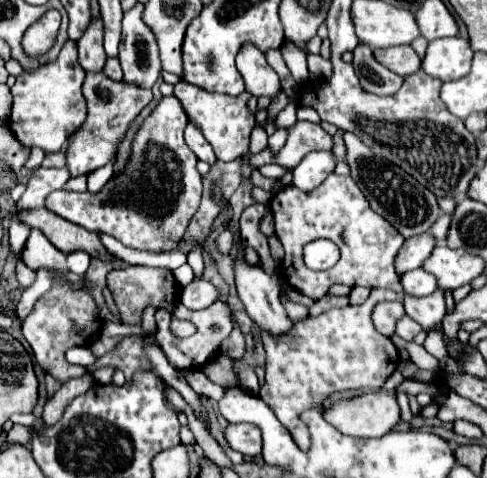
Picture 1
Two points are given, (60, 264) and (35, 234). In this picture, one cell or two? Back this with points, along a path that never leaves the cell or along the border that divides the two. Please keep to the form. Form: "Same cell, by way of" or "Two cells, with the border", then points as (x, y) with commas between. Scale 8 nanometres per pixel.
Same cell, by way of (48, 249)

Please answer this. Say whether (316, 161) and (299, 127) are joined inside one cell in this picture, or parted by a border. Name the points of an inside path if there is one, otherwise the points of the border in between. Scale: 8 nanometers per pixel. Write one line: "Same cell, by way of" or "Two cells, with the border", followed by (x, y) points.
Two cells, with the border (292, 170), (296, 168), (296, 166), (300, 164), (300, 162), (304, 159), (304, 156), (307, 156), (310, 152), (332, 151)

